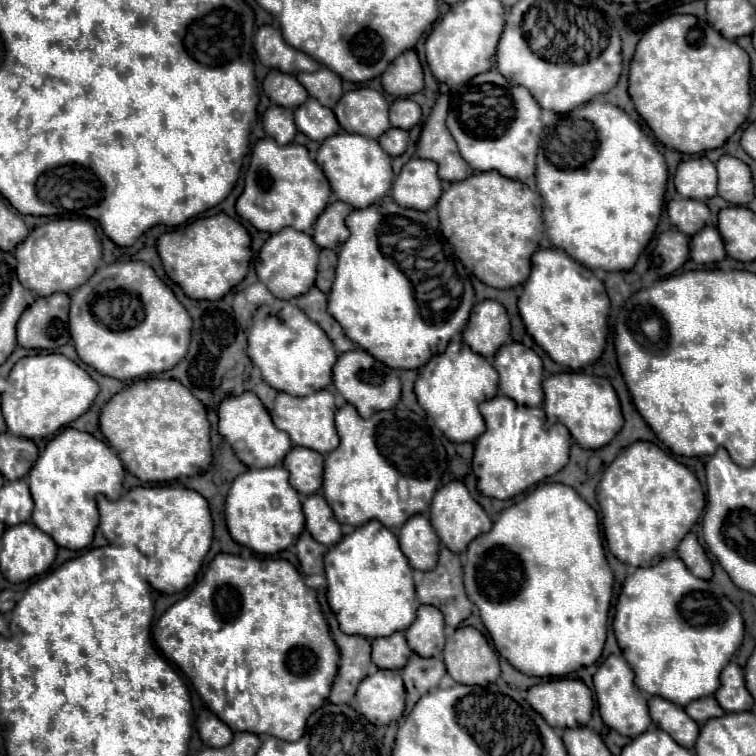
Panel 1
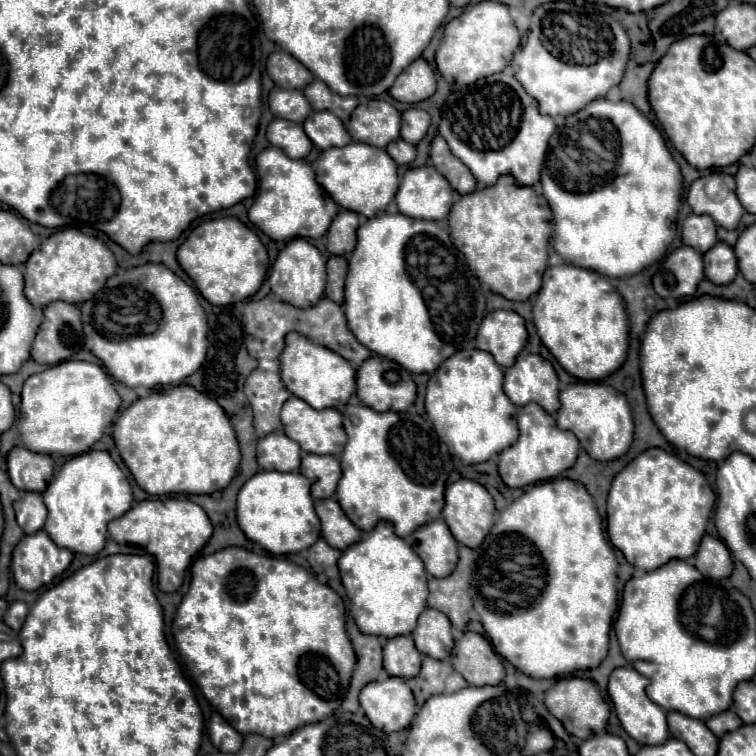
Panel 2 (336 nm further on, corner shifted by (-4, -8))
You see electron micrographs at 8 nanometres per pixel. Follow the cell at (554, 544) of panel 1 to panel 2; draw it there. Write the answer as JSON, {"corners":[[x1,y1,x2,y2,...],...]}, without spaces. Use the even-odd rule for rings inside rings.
{"corners":[[556,478,532,486,520,500,500,512,500,524,490,530,480,554,478,584,472,592,474,608,494,650,514,668,532,678,556,678,596,668,606,658,608,632,618,608,618,562,602,530,596,504,580,482]]}

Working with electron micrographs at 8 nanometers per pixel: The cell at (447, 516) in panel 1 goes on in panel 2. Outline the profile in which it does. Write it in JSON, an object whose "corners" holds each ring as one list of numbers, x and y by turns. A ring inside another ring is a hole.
{"corners":[[460,478,446,488,446,506,442,510,442,518,448,524,452,536,460,544,464,544,468,548,478,548,484,542,484,536,490,532,490,528,494,524,494,512,496,512,494,500,482,484]]}

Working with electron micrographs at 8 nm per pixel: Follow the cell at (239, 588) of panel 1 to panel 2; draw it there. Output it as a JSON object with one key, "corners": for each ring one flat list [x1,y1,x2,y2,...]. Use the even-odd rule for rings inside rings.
{"corners":[[224,548,218,550,210,556,198,558,192,566,192,580,190,588,178,606,178,612,174,616,174,626,172,626,172,636,180,654,180,660,184,664,184,670,188,678,202,690,206,700,240,732,240,734,262,734,266,738,276,738,276,736,286,736,292,730,320,722,326,716,332,716,332,712,340,706,340,698,344,698,344,692,348,690,350,676,356,664,356,654,352,650,350,638,344,628,344,602,342,598,324,584,318,584,314,576,310,576,304,568,296,566,290,560,284,560,284,556,273,556,266,553,257,554,253,551,244,550,244,548]]}

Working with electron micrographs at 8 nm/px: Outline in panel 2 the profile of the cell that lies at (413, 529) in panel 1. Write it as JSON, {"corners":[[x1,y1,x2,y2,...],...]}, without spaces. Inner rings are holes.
{"corners":[[440,518,420,526,410,536,410,544,434,578,448,576,458,562,458,544]]}

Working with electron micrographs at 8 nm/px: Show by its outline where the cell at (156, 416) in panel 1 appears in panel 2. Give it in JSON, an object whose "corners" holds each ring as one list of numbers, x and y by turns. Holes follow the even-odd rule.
{"corners":[[186,384,168,390,154,390,146,398,138,398,118,416,112,428,112,436,136,484,152,496,182,494,182,492,212,494,230,484,240,464,238,440,226,412,212,398,204,396,202,392]]}

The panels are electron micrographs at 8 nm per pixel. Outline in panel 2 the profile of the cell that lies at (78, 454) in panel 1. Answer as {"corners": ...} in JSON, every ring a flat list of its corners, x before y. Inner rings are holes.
{"corners":[[90,450,70,458,60,468,60,472,52,478,52,484,44,490,44,504,48,508,44,526,48,536,52,536,60,548,94,556,106,544,108,522,120,518,132,506,132,488,108,452]]}

